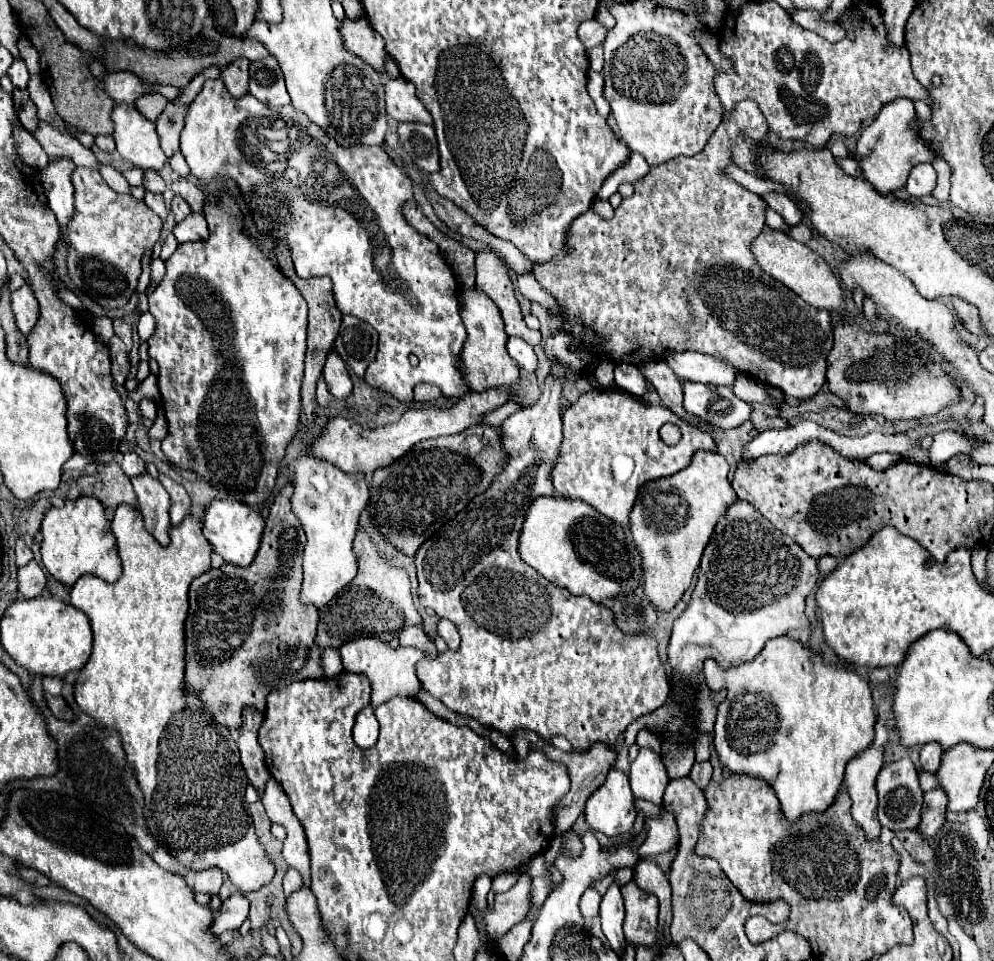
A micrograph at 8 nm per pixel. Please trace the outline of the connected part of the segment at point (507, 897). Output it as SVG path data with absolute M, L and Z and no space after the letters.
M521 874L519 882L509 892L495 894L493 912L491 906L479 910L475 908L475 904L471 904L473 918L485 922L485 930L491 940L497 940L499 936L507 934L517 922L525 918L525 914L529 912L529 886L531 878L527 874Z

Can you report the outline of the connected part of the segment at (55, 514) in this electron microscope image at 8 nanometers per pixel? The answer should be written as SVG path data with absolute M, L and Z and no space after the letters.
M93 496L65 500L63 508L51 508L41 524L41 556L49 574L65 586L73 586L79 576L97 576L109 584L121 576L121 560L111 534L111 522L105 516L103 504Z

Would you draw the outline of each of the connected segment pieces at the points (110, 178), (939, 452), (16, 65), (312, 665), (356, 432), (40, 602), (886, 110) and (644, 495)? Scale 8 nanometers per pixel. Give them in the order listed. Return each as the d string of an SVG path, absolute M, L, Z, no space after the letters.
M101 164L101 176L105 178L105 182L115 190L115 192L121 192L121 194L131 194L131 186L129 182L123 178L121 172L117 172L113 166L105 166Z
M953 430L941 432L941 434L937 434L937 440L933 442L933 446L927 450L929 464L937 468L937 466L941 466L943 462L947 462L949 458L953 458L961 452L967 454L971 450L973 442L977 442L977 438L965 436L961 432L953 432Z
M15 58L15 60L13 60L13 64L11 64L7 76L11 78L11 82L13 82L15 88L21 88L21 90L27 88L29 72L27 72L27 66L25 66L25 62L23 62L21 58Z
M285 484L271 504L261 546L255 560L247 568L223 564L217 570L207 570L191 582L189 614L185 620L185 694L195 694L217 724L229 730L241 728L241 710L251 706L265 712L265 696L291 682L309 678L325 678L321 666L321 648L315 644L319 614L315 608L303 608L299 602L301 560L305 548L305 532L291 510L293 484Z
M491 388L491 390L479 392L479 394L477 392L465 394L457 402L457 406L451 410L439 410L435 406L427 406L423 410L409 408L401 416L399 422L381 426L381 428L365 428L357 422L337 416L327 422L327 432L319 440L313 440L311 448L317 458L331 462L333 466L341 468L347 474L363 474L365 480L369 480L369 476L373 476L373 472L377 468L387 468L389 464L397 462L401 456L405 456L405 452L409 452L409 448L413 448L413 444L419 444L421 440L429 440L429 438L457 434L457 432L481 422L483 414L505 404L507 400L509 400L509 392L505 392L505 388Z
M39 596L31 600L15 600L1 618L1 644L5 652L25 670L37 676L67 676L73 670L81 670L91 656L91 626L87 616L83 616L71 604L55 600L53 596Z
M897 98L881 108L877 118L861 130L861 136L857 140L855 160L859 162L865 180L883 196L903 188L915 164L933 160L933 152L927 148L927 144L923 144L921 138L909 130L909 122L913 118L915 118L913 102L907 98Z
M695 452L691 464L661 480L647 482L631 512L631 534L641 556L641 584L647 598L659 610L671 610L691 586L701 554L713 536L717 520L737 500L729 484L729 464L715 452Z

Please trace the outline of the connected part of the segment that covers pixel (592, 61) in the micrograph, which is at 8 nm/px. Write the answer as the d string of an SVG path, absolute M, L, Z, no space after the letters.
M595 46L589 50L589 66L595 72L603 70L603 48L601 46Z

